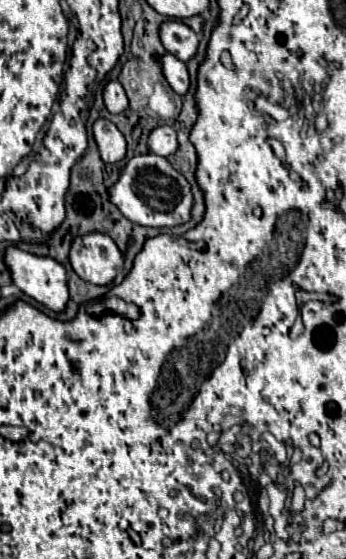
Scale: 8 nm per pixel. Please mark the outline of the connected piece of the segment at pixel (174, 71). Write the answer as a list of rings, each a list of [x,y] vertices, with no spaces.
[[[164,55],[160,57],[162,65],[164,65],[164,75],[170,83],[170,87],[178,93],[178,95],[186,95],[190,89],[190,77],[188,77],[188,69],[186,63],[174,59],[174,55]]]

